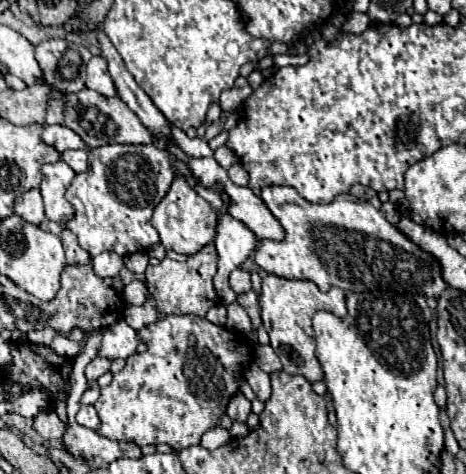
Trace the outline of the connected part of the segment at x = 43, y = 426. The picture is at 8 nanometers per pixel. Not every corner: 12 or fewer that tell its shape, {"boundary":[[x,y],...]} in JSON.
{"boundary":[[51,407],[35,417],[37,433],[51,441],[65,435],[65,423]]}

